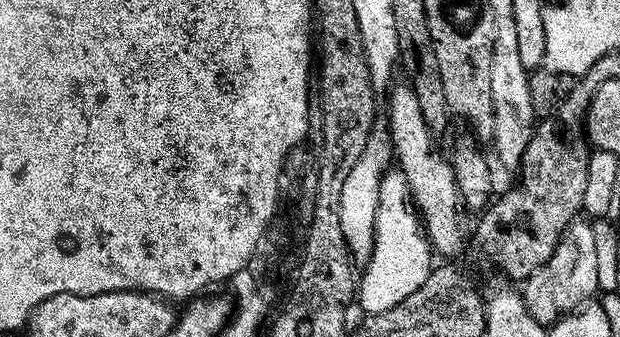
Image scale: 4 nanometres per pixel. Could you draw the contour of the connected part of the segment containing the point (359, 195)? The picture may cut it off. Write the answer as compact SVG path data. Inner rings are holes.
M373 129L371 136L366 140L366 150L354 164L354 172L346 176L346 184L342 188L342 204L344 209L340 216L342 232L353 259L367 260L371 256L372 245L375 244L375 212L378 210L379 184L383 180L386 170L393 165L394 151L392 135L387 129Z

